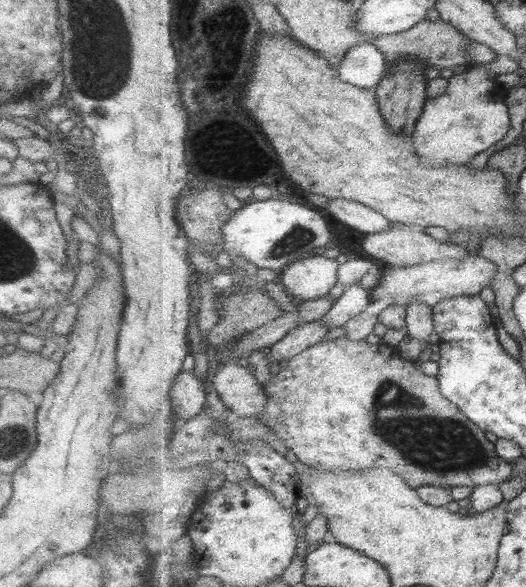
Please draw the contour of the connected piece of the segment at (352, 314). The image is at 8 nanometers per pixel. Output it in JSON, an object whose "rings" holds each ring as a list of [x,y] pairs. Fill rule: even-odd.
{"rings":[[[356,283],[351,287],[345,288],[344,293],[335,301],[332,309],[320,317],[320,322],[324,322],[324,326],[328,328],[328,331],[331,327],[343,327],[348,323],[352,318],[355,318],[357,315],[360,315],[372,303],[373,291],[365,289],[362,283]]]}

